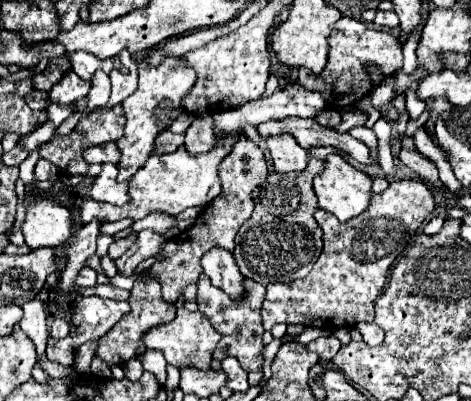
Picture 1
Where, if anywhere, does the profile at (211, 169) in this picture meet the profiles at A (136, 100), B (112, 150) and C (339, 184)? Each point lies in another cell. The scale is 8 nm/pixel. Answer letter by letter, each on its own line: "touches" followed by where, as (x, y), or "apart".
A: touches (141, 166)
B: apart
C: apart

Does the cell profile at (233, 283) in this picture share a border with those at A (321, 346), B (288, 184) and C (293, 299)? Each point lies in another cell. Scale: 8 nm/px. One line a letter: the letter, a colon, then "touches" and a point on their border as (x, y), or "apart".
A: apart
B: touches (236, 265)
C: apart

